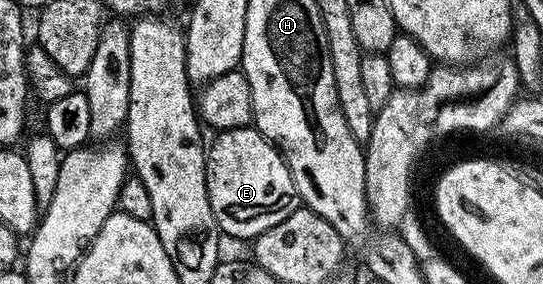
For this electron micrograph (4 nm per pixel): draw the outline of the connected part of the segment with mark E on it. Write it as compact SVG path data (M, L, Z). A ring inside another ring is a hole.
M249 125L246 127L235 127L229 131L221 131L215 137L217 139L213 141L212 148L211 145L207 148L207 159L205 161L205 181L208 186L209 203L212 206L213 215L219 223L219 230L223 232L225 236L228 234L233 235L236 239L251 241L266 229L278 225L278 221L286 221L286 217L297 206L298 196L296 193L296 186L294 185L294 177L290 177L290 169L286 165L284 158L280 156L280 152L277 151L276 148L256 130L255 126Z

